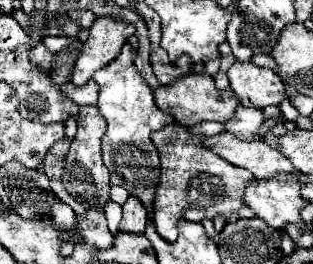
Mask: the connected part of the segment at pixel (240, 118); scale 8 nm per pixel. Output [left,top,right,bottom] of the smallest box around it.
[224,106,264,140]

